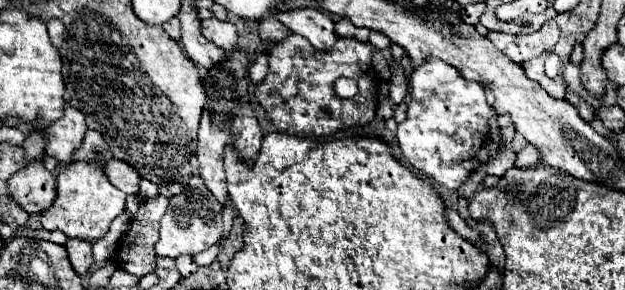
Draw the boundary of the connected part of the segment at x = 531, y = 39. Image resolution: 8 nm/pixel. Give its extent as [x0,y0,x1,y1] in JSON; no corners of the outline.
[487,22,559,64]

